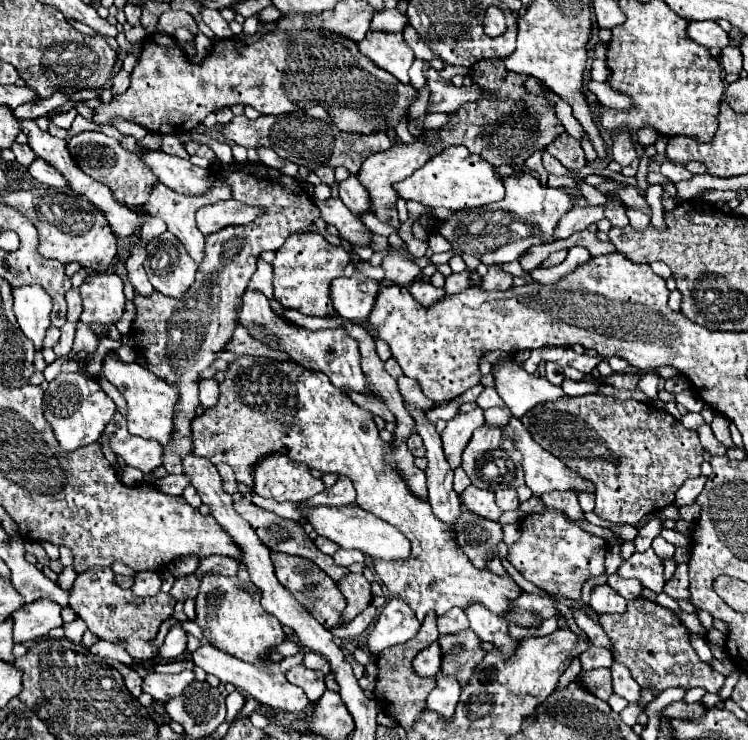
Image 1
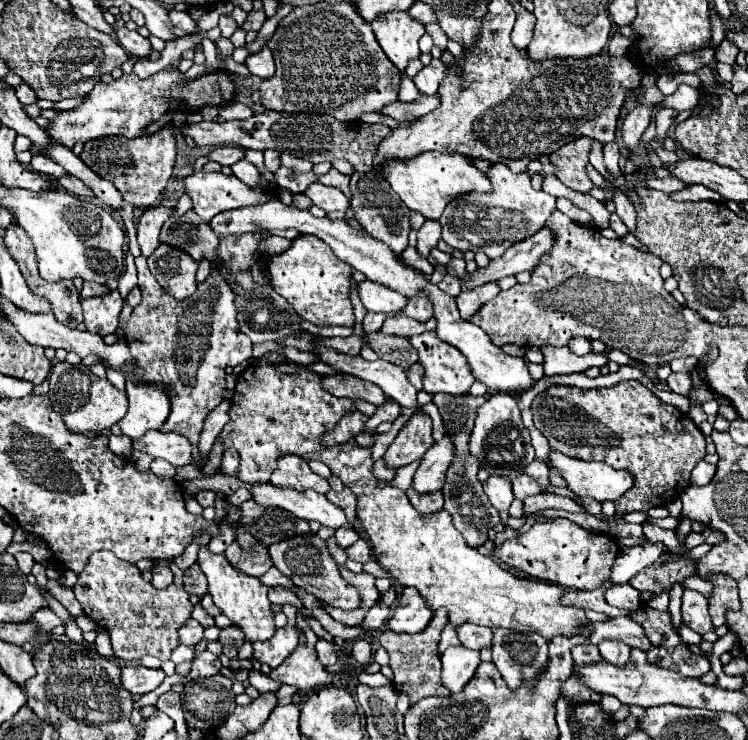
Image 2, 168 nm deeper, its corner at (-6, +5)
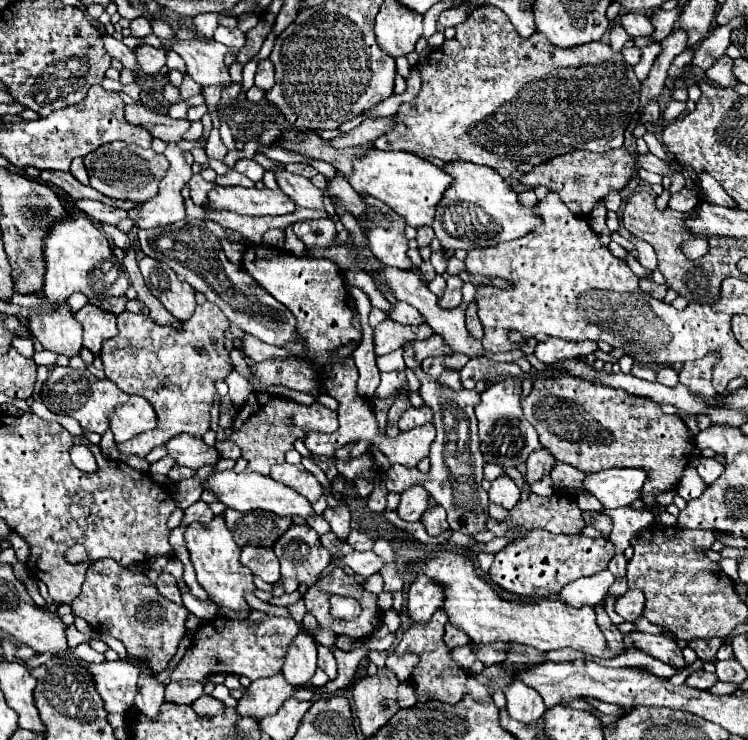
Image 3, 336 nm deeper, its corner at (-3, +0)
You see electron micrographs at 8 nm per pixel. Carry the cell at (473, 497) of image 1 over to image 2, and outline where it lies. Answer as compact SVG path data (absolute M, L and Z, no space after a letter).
M490 475L488 481L484 483L484 491L490 499L490 503L498 509L498 511L508 511L512 499L514 499L514 493L512 493L512 481L510 479L504 479L504 477L494 477Z

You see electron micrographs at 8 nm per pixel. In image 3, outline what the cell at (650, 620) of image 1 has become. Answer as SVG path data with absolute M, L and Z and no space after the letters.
M705 670L691 672L691 674L687 676L687 680L685 680L687 686L701 688L701 690L709 690L715 682L717 682L717 674L711 674L711 672L705 672Z

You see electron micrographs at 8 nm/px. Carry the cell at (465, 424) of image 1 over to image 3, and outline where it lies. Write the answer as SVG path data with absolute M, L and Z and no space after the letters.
M411 486L401 494L401 504L397 508L399 518L407 522L417 522L421 512L427 510L429 506L429 492L423 486Z

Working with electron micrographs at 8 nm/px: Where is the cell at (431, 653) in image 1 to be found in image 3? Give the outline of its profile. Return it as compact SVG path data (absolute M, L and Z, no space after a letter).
M451 624L445 626L445 636L443 636L445 644L449 648L457 648L457 646L465 646L469 644L469 636L465 636L463 632L457 632L457 628L451 628Z

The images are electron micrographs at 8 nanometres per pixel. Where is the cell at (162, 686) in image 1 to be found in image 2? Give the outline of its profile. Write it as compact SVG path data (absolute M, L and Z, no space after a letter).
M128 663L120 667L120 683L130 693L148 693L154 691L164 679L162 669L148 669L138 663Z

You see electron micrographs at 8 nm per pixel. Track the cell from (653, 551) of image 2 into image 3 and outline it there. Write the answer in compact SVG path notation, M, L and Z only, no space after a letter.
M601 570L593 576L585 576L579 578L571 584L567 584L559 598L565 600L567 604L579 608L579 606L595 606L597 602L601 602L607 594L607 588L615 582L615 576L609 570Z

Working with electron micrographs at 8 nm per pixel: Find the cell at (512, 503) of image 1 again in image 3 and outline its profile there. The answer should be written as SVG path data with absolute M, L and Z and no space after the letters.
M541 450L541 452L533 452L527 460L527 474L525 474L525 480L527 484L535 484L539 482L543 476L547 476L553 468L553 456L547 452L547 450Z

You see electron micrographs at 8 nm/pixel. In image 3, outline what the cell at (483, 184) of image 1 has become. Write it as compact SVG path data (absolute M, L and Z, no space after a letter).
M369 150L363 158L353 162L353 174L349 176L351 186L363 194L371 194L385 204L389 204L399 216L407 220L409 226L421 228L431 226L435 220L435 208L443 198L445 190L453 184L453 176L441 170L439 166L431 164L425 158L407 152L383 152L383 150Z

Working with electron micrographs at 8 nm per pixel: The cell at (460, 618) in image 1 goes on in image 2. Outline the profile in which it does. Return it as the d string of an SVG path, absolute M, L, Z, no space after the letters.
M464 623L458 627L458 637L460 643L468 649L490 649L492 647L492 629L480 627L474 623Z

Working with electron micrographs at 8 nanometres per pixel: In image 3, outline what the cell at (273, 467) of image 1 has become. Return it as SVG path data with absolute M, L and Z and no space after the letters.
M287 462L277 464L271 468L269 476L273 480L293 488L301 496L305 496L311 504L315 504L323 496L323 488L317 482L317 478L311 472L307 472L301 464L287 464Z

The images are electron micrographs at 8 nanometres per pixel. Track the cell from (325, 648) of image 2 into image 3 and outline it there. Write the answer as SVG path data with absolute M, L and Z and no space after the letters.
M317 642L317 652L319 652L319 662L317 662L317 666L329 676L329 680L333 680L333 678L337 676L337 664L335 664L333 652L331 652L329 648L325 648L325 646L321 646L319 642Z

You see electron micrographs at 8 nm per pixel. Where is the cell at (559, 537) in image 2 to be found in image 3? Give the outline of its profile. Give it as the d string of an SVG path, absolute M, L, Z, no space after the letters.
M541 528L525 532L495 554L489 576L495 584L521 596L557 596L561 588L581 576L591 576L607 568L615 548L607 538L587 538L583 534L551 534Z

